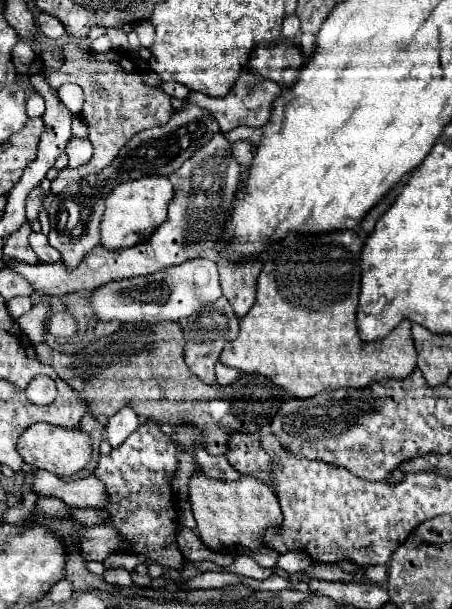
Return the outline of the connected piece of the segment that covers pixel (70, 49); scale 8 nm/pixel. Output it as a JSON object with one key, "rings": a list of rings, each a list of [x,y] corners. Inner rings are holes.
{"rings":[[[69,43],[63,47],[65,51],[65,63],[61,69],[57,71],[43,71],[45,81],[59,89],[63,83],[77,83],[83,93],[85,93],[85,105],[83,105],[83,119],[85,125],[89,129],[89,141],[95,147],[95,155],[93,159],[77,169],[63,169],[59,171],[59,175],[53,179],[51,183],[51,191],[57,195],[65,189],[67,183],[77,181],[81,177],[87,177],[91,173],[99,173],[103,167],[107,167],[119,153],[119,149],[139,131],[149,129],[149,127],[159,127],[169,123],[169,119],[173,117],[175,109],[171,105],[171,95],[167,95],[163,89],[159,87],[151,87],[147,83],[141,83],[141,79],[137,77],[139,73],[135,71],[125,71],[119,65],[113,65],[113,59],[127,59],[125,55],[121,55],[119,51],[107,51],[107,53],[93,53],[93,51],[81,51],[77,45]],[[93,83],[101,83],[105,93],[97,93],[91,85]]]}

